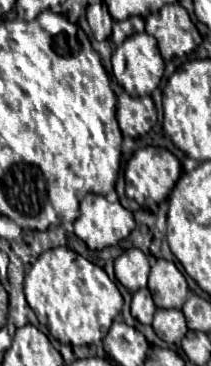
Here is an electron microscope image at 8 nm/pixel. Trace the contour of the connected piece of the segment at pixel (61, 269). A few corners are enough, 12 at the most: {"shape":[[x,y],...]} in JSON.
{"shape":[[69,247],[39,255],[25,298],[63,345],[101,341],[123,307]]}

